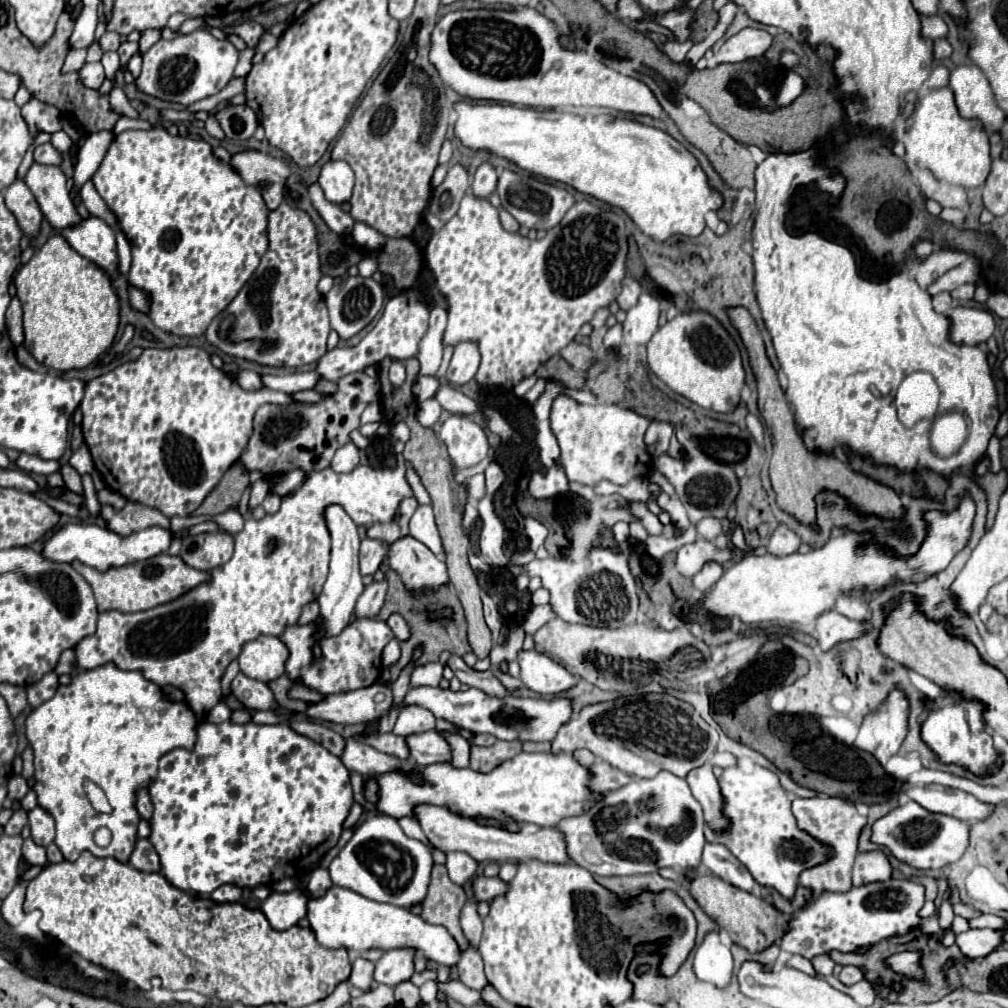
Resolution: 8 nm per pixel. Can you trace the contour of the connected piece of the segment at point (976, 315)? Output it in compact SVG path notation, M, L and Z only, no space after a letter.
M959 306L951 314L951 340L957 344L979 344L995 330L995 316L989 310Z

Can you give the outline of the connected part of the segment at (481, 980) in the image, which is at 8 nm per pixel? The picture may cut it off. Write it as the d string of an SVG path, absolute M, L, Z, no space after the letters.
M467 948L463 952L461 962L457 964L457 970L459 970L459 980L465 982L467 988L481 992L485 986L489 986L489 980L485 978L485 972L483 972L481 954L475 948Z

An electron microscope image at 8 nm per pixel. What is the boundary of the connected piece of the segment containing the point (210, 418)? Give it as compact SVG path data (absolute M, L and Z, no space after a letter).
M143 350L143 354L135 360L135 362L125 362L119 364L115 370L87 382L85 386L85 396L81 400L81 412L83 412L83 436L85 436L85 444L89 446L89 452L93 456L95 462L95 470L101 474L103 482L113 488L115 492L123 494L127 500L137 502L137 504L145 504L151 508L157 508L159 512L163 512L167 518L171 516L191 516L191 512L195 512L201 502L207 498L207 494L219 484L219 480L223 478L223 474L237 462L237 458L241 458L241 454L247 448L249 436L253 434L253 416L257 412L257 408L265 402L271 404L291 404L293 398L289 394L283 392L275 392L269 388L261 388L257 392L247 392L243 390L231 376L227 376L225 372L217 370L211 364L211 356L205 350Z

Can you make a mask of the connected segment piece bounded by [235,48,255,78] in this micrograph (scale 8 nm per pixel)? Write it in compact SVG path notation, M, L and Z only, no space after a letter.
M245 48L243 52L241 52L241 56L239 56L239 64L237 64L237 68L235 68L235 76L243 76L243 74L247 74L249 70L251 70L251 58L253 58L253 54L255 54L255 50L251 50L251 48Z

